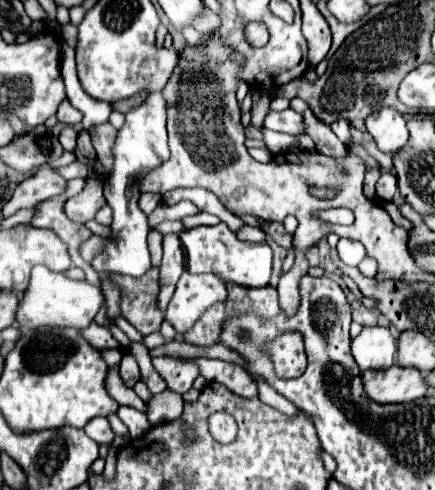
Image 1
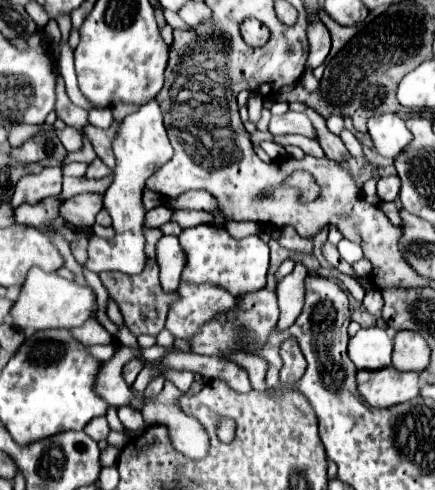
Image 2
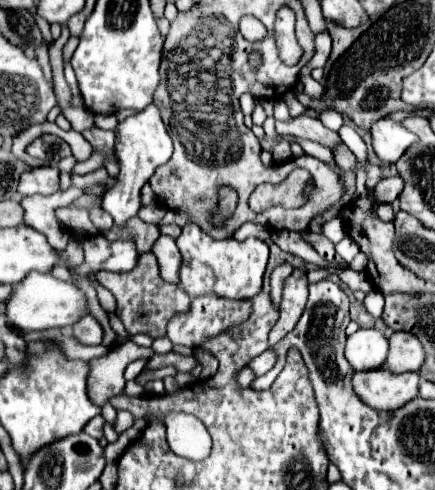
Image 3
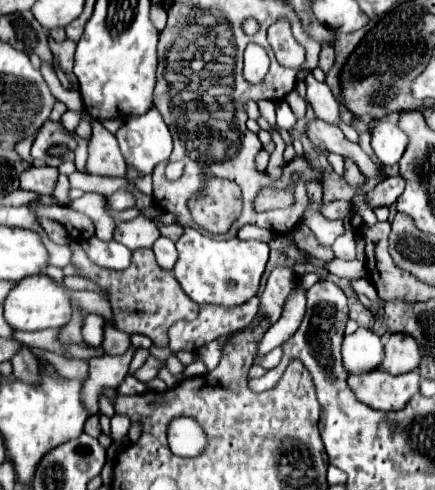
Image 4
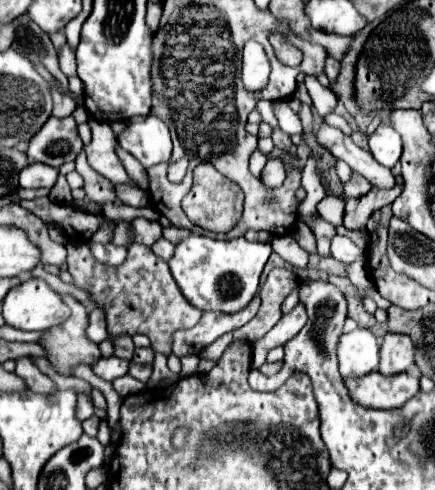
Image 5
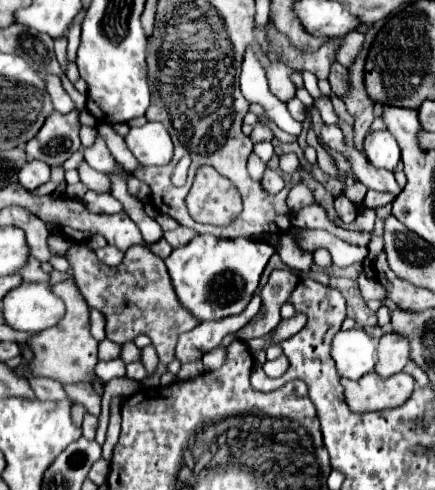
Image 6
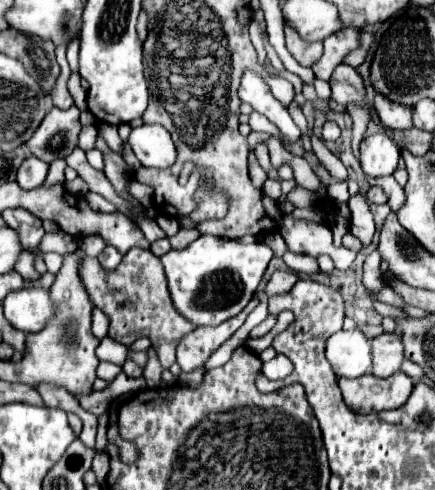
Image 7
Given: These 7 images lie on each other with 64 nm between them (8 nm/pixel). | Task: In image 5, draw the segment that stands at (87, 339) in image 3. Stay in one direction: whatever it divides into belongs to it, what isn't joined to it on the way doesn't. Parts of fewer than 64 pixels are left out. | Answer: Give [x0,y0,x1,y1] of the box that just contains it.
[88,308,108,344]

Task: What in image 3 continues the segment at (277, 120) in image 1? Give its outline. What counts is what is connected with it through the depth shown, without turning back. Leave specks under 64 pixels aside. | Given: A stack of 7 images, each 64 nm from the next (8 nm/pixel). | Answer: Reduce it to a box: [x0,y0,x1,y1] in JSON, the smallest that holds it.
[276,114,342,148]

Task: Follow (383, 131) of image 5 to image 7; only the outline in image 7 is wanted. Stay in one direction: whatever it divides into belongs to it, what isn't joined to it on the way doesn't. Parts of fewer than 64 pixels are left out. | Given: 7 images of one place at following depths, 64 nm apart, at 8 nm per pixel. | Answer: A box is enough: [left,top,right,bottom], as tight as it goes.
[360,132,400,178]

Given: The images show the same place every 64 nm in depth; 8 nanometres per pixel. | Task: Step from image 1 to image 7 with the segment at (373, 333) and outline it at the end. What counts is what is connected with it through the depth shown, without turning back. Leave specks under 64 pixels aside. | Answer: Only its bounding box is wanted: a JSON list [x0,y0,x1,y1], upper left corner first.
[326,328,372,378]

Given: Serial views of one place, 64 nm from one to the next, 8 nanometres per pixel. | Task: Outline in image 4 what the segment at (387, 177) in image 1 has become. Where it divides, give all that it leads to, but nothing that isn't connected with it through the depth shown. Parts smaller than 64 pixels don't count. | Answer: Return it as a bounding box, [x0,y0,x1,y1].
[366,176,404,210]

